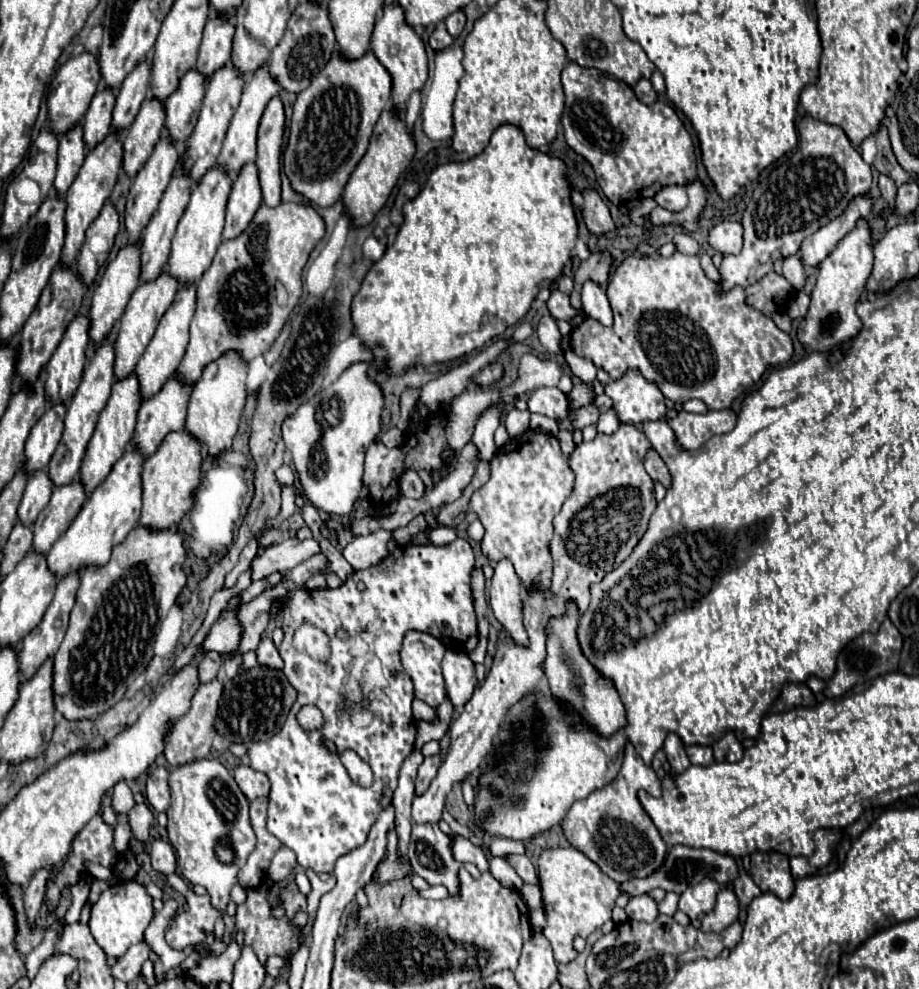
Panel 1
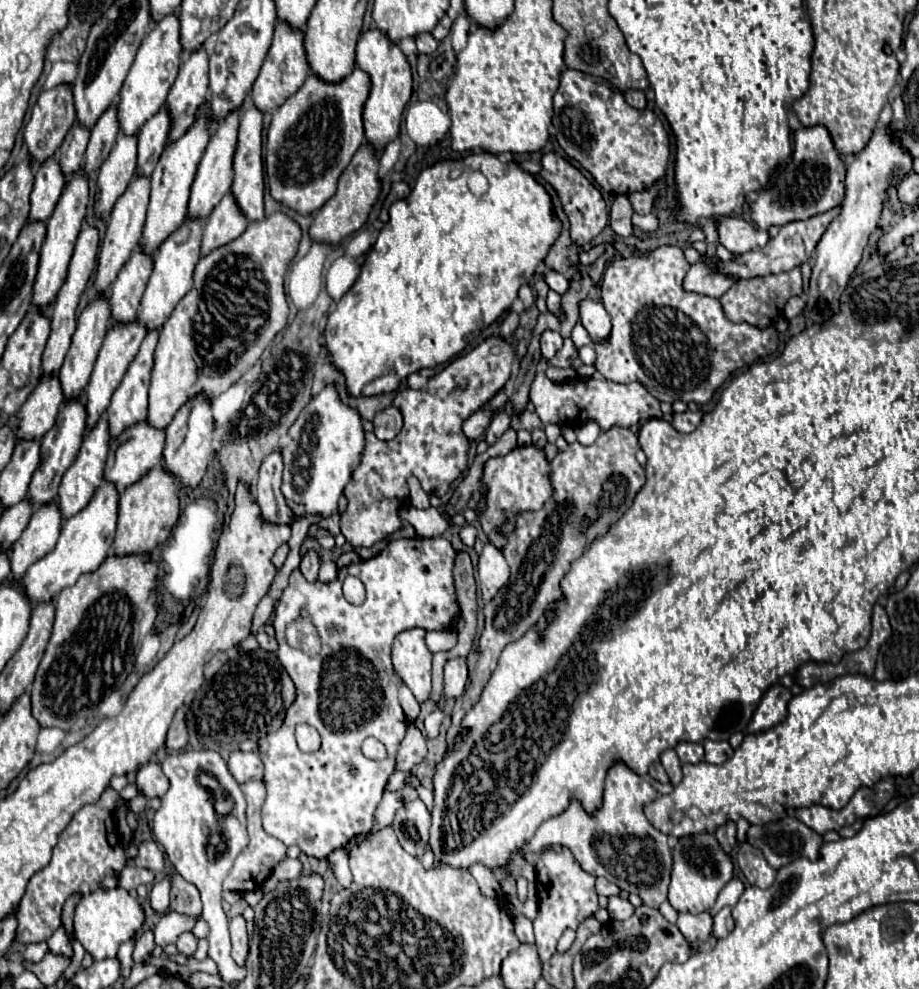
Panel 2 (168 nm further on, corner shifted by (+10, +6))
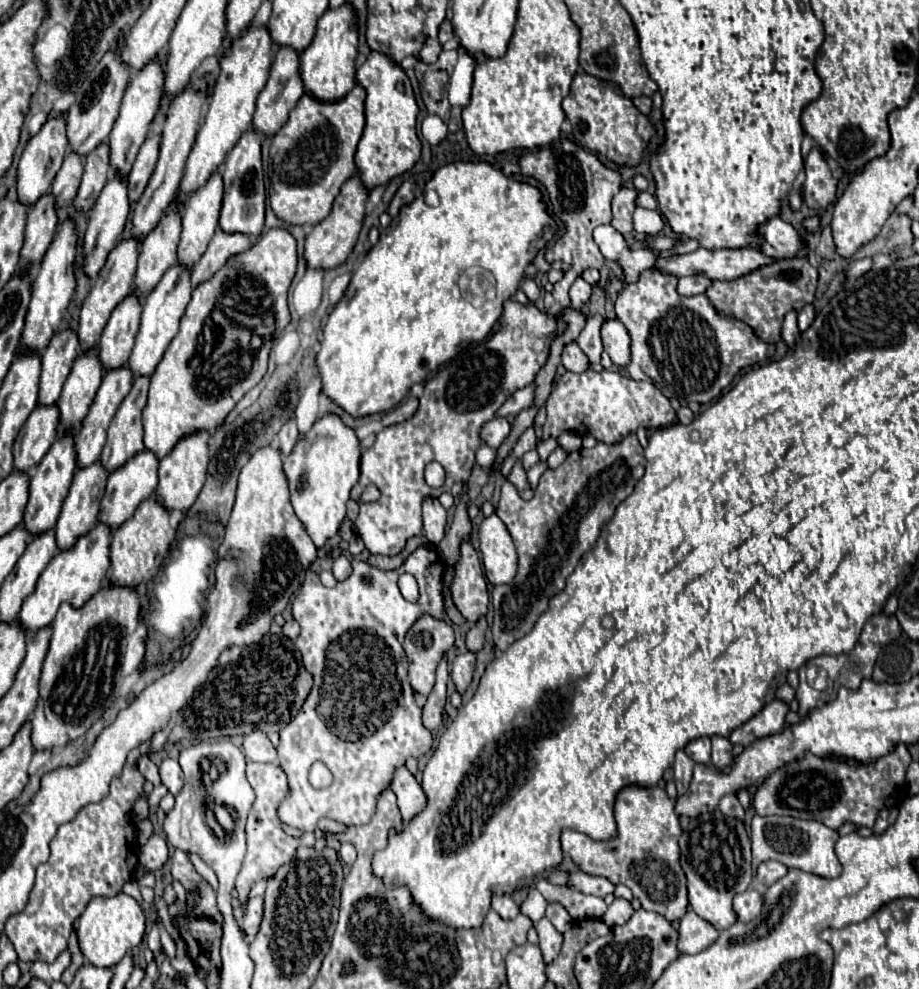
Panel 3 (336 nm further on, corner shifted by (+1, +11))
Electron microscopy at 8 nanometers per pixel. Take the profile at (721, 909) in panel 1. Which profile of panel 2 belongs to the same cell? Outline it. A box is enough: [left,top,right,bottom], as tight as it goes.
[677,911,713,949]

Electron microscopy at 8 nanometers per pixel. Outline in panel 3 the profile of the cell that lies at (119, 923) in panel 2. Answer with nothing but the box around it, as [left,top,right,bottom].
[76,894,146,968]

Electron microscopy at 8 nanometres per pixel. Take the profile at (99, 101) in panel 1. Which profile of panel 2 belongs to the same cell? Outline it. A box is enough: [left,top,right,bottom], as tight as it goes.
[59,121,91,175]

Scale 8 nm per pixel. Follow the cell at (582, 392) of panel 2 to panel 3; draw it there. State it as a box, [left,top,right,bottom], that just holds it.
[544,370,676,444]

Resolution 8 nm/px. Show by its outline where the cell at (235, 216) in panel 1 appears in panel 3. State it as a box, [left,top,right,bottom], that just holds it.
[190,232,252,286]

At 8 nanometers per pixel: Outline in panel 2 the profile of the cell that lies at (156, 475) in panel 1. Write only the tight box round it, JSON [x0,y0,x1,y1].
[113,465,179,555]

